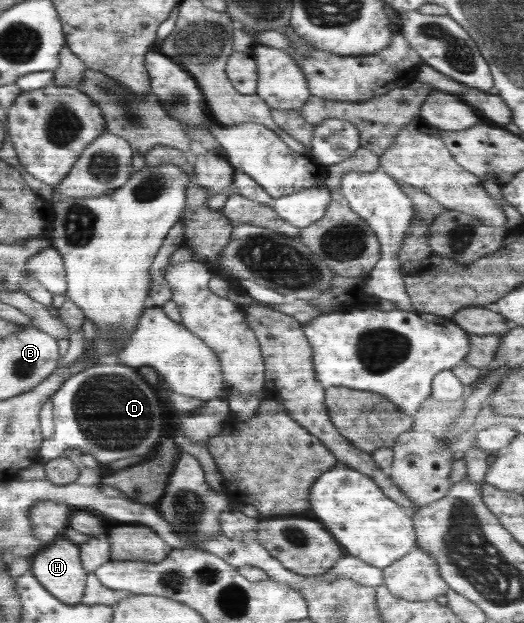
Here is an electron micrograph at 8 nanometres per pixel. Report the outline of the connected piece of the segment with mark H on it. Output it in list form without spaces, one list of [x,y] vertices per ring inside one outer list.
[[[64,536],[56,538],[52,543],[43,547],[36,556],[32,557],[31,571],[42,587],[60,601],[70,605],[81,602],[82,595],[85,594],[86,582],[88,582],[88,573],[81,563],[78,544]]]

